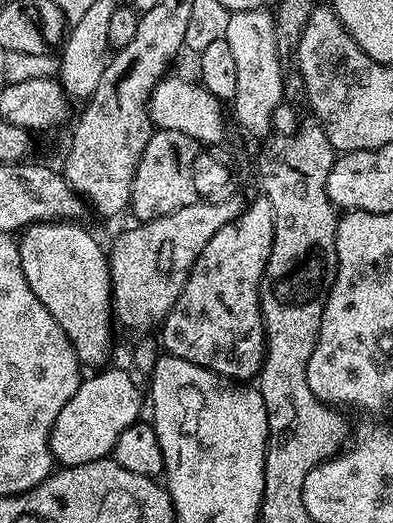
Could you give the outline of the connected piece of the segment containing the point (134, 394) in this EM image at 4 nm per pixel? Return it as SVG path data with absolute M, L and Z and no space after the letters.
M104 367L96 376L80 379L79 388L61 406L55 425L51 427L51 455L62 467L72 468L85 462L106 460L114 453L117 438L140 419L139 411L145 408L145 396L139 393L139 384L130 371Z

